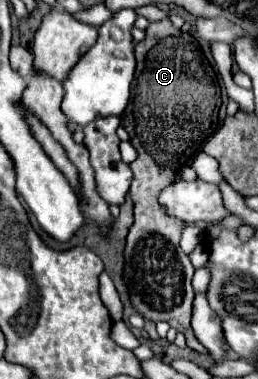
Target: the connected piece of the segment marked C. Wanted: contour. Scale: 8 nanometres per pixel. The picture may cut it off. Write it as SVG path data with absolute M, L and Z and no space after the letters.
M169 18L153 22L147 28L147 38L135 46L135 58L135 82L131 86L127 112L121 120L131 136L131 144L139 152L139 158L129 164L133 170L133 186L129 194L135 204L135 222L129 230L125 246L125 282L131 294L131 304L143 318L159 322L163 316L163 320L167 320L175 330L185 334L191 350L209 354L191 330L191 310L195 298L191 288L193 266L189 256L179 248L183 226L179 220L167 218L167 214L159 210L157 196L167 182L175 180L177 170L191 160L191 154L199 152L203 140L217 128L221 90L217 76L203 56L197 40L191 34L185 36L175 30Z

